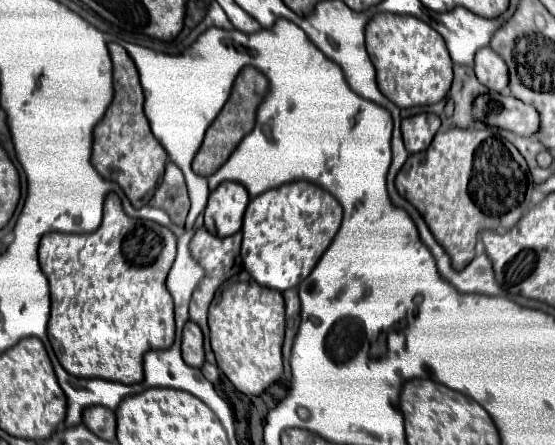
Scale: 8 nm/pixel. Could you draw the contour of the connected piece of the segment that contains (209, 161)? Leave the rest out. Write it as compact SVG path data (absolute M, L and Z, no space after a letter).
M244 67L240 71L240 75L236 77L236 83L232 87L230 99L226 101L226 105L222 107L222 111L214 119L214 123L208 127L204 143L202 143L202 147L198 149L198 153L196 153L194 161L192 161L194 173L198 173L202 177L208 177L230 157L230 153L236 149L236 145L252 131L254 119L256 119L256 109L258 109L260 101L264 99L266 89L268 89L268 79L258 69Z

